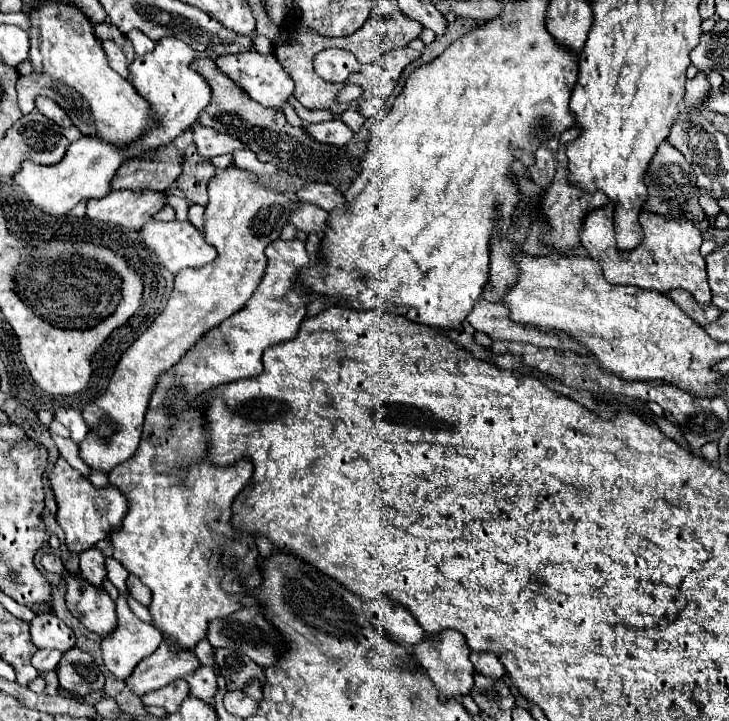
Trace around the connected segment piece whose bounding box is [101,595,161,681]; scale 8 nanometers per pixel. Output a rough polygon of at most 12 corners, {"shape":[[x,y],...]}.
{"shape":[[121,595],[117,629],[101,641],[117,679],[159,647],[161,633],[129,611]]}

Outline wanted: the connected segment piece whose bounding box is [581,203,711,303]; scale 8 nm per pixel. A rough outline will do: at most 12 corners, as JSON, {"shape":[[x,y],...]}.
{"shape":[[609,203],[581,243],[615,285],[685,289],[711,301],[701,233],[641,211],[643,241],[617,249]]}

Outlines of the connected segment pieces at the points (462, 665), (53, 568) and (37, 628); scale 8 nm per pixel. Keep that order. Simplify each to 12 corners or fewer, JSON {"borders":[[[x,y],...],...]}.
{"borders":[[[459,631],[413,647],[443,701],[471,693],[475,669]],[[43,555],[41,565],[49,573],[63,573],[63,563],[57,555]],[[53,613],[35,615],[29,633],[37,649],[65,653],[73,631]]]}

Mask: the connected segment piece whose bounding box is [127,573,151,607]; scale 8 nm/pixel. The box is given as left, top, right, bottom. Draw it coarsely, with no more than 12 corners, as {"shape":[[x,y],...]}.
{"shape":[[133,573],[127,577],[127,589],[141,605],[149,605],[151,591]]}

